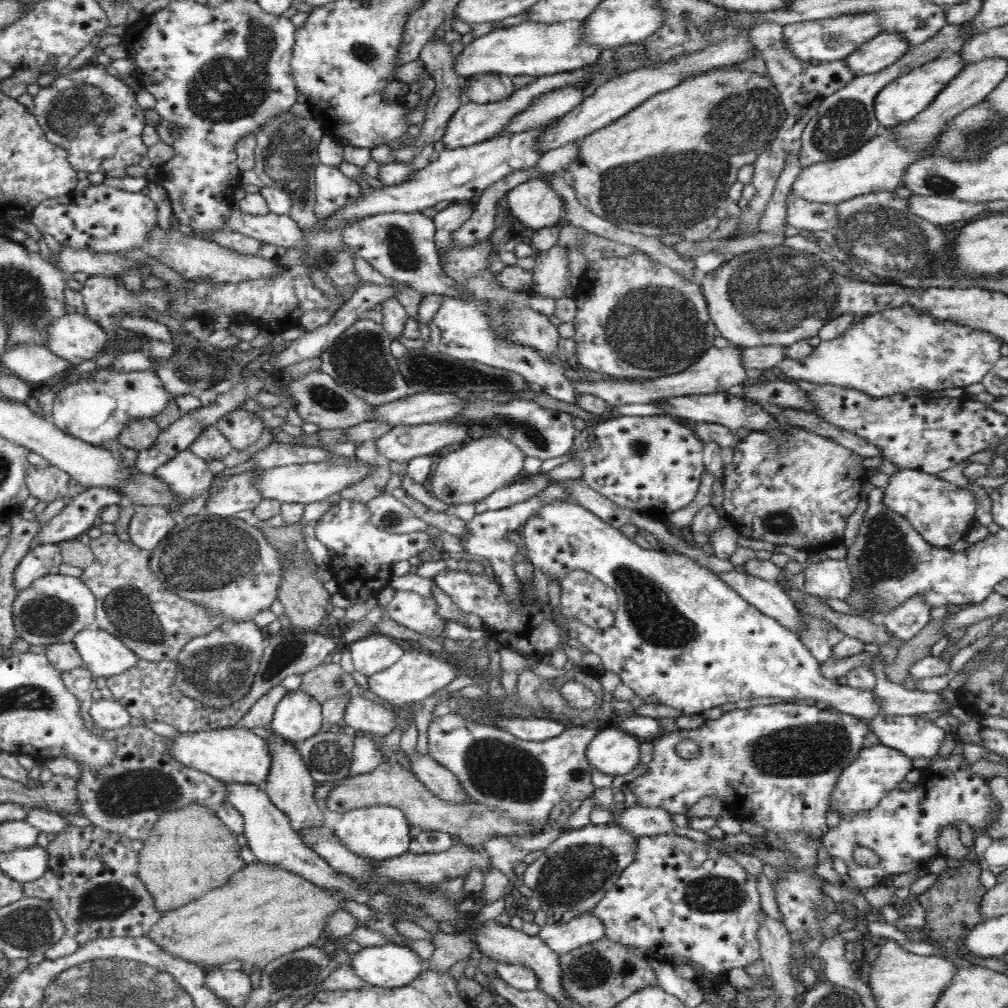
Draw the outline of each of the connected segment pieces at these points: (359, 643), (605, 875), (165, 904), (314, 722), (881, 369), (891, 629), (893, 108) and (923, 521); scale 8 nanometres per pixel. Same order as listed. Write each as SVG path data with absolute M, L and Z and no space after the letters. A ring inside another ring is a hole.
M376 632L354 641L347 647L355 671L366 677L374 676L377 672L392 666L405 653L395 641L392 641L392 637Z
M614 822L598 826L590 824L568 831L554 840L541 856L526 867L520 880L520 890L539 899L541 908L549 914L548 924L561 923L562 914L568 910L592 911L606 892L614 886L620 873L634 860L636 837L620 829Z
M188 803L162 814L150 836L143 840L136 870L152 893L156 909L163 913L184 906L205 892L224 886L232 875L247 865L240 856L241 846L236 840L236 835L210 807Z
M298 688L288 692L276 706L270 726L282 739L299 743L320 734L323 724L322 703Z
M913 306L892 308L857 319L843 336L835 340L822 341L808 356L800 360L783 358L776 366L786 376L818 384L833 384L850 387L867 395L881 397L906 393L911 389L946 390L946 388L966 388L978 384L988 374L997 360L1000 360L1000 348L1004 341L977 328L960 326L948 320L938 320L927 312Z
M916 594L884 615L880 621L893 638L907 641L914 638L930 622L930 610L924 597Z
M952 54L948 58L940 57L937 60L927 62L910 72L904 73L891 83L885 84L874 101L875 115L881 124L881 129L896 126L901 122L908 122L908 120L920 114L938 96L940 90L952 78L958 76L958 73L965 66L966 64L959 54Z
M908 468L900 469L890 476L888 487L885 488L884 506L904 515L932 546L951 548L958 540L964 539L976 524L976 507L980 500L977 500L973 491L970 493L936 475Z

